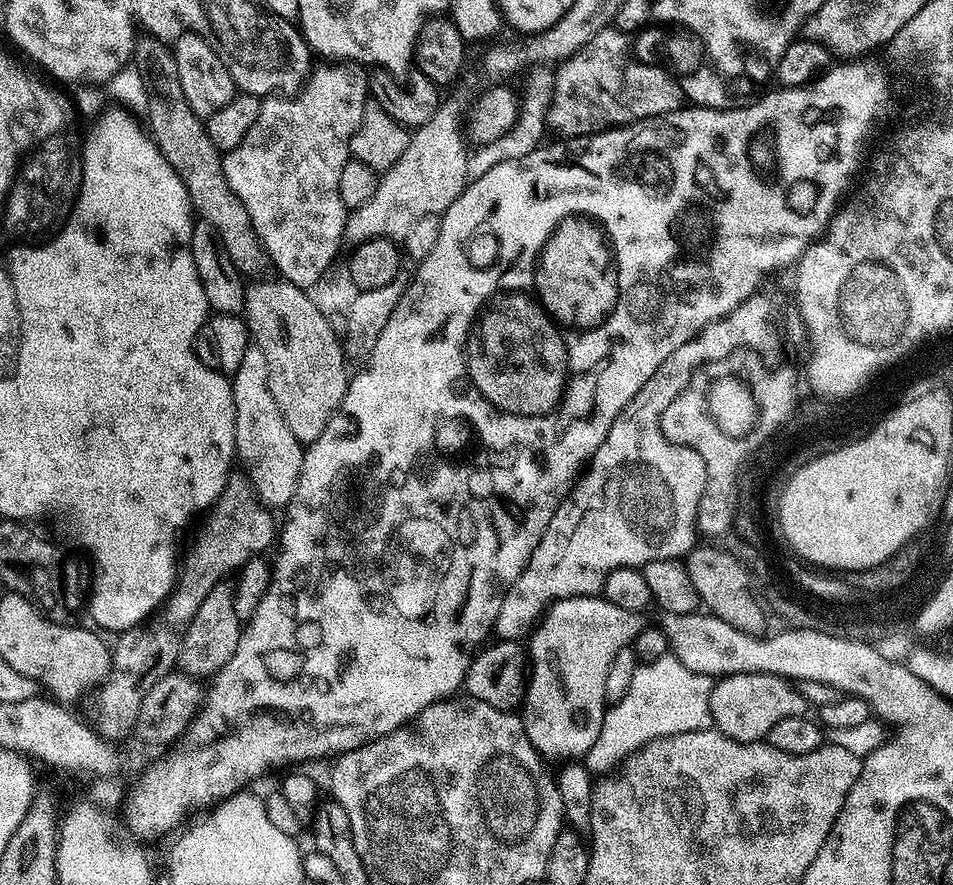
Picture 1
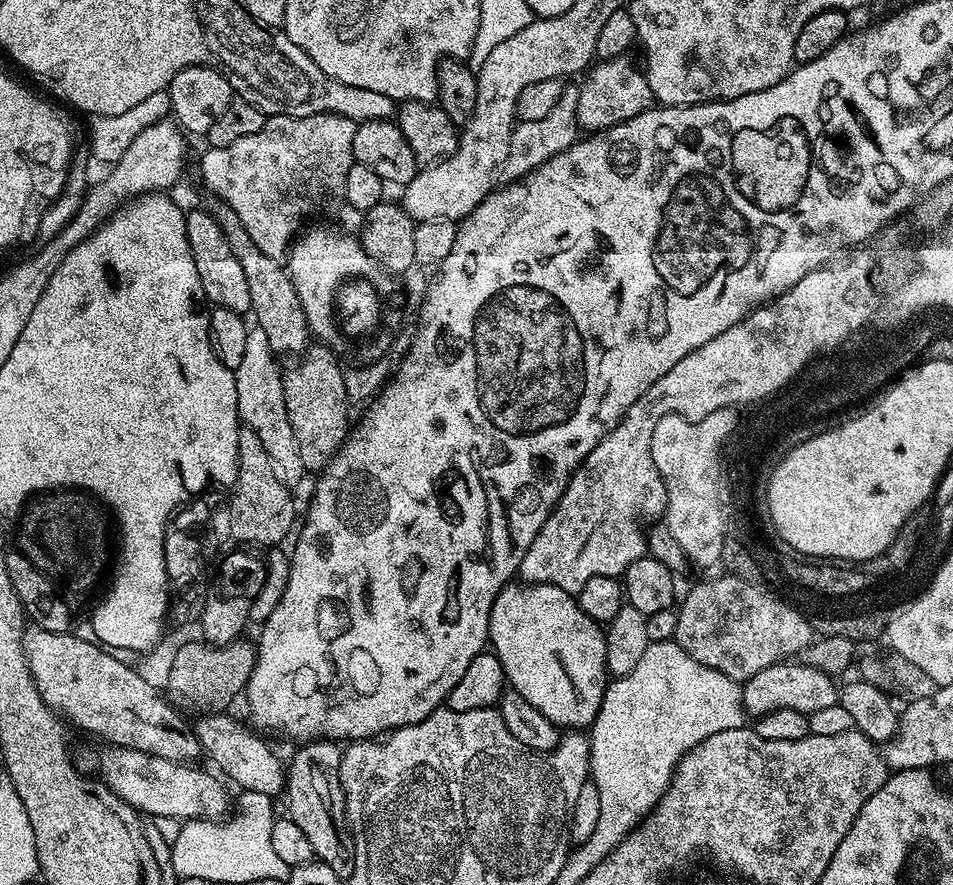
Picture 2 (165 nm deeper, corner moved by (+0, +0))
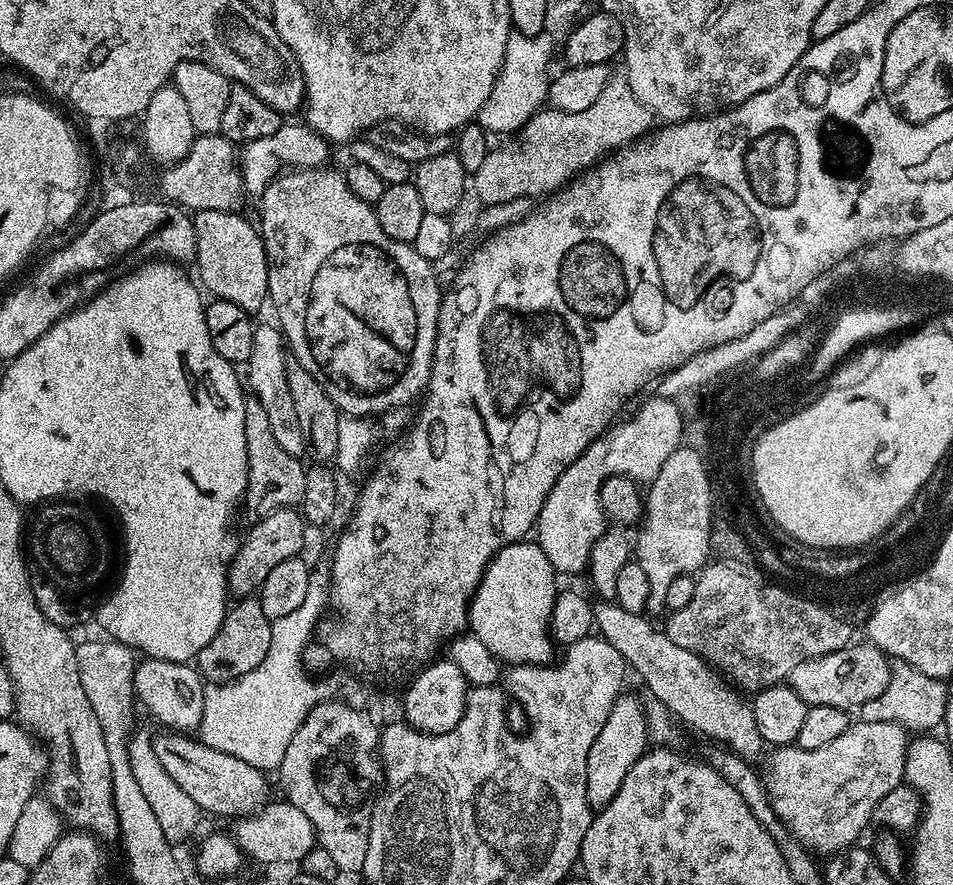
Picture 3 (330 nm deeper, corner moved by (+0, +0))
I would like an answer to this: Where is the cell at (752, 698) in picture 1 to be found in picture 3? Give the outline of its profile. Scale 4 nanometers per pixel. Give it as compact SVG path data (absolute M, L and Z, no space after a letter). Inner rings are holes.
M856 642L834 654L822 654L818 658L810 658L794 666L794 670L788 675L787 683L792 685L794 694L798 694L798 698L802 698L810 706L834 706L845 710L859 709L862 704L878 698L887 689L893 670L889 657L885 656L881 648L874 648L868 642L863 643Z

